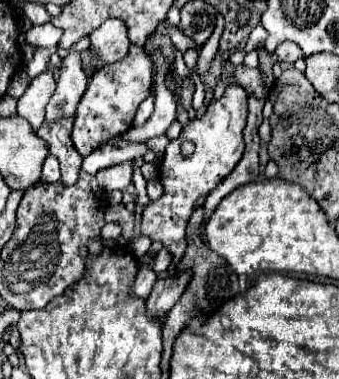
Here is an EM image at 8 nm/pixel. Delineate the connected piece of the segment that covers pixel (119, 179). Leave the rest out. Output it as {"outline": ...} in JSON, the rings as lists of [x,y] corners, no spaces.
{"outline":[[[126,161],[126,163],[114,165],[114,167],[108,167],[96,173],[96,181],[106,191],[114,191],[114,189],[124,191],[132,183],[132,171],[134,171],[134,165]]]}

